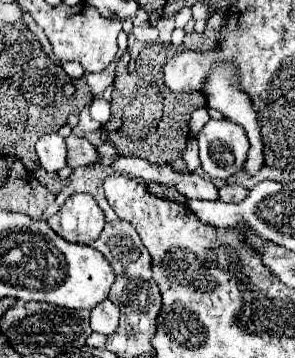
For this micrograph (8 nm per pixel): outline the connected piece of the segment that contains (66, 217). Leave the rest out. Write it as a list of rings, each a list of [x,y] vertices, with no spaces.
[[[74,193],[48,225],[70,243],[90,243],[104,229],[104,213],[90,193]]]

